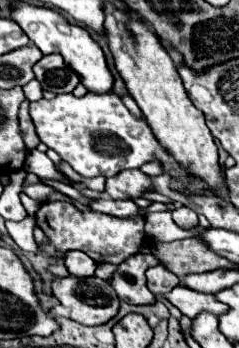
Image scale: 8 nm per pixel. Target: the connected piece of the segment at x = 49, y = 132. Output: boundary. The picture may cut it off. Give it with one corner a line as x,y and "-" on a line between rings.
115,92
107,94
85,94
83,98
75,98
73,94
59,94
51,100
41,98
39,102
29,104
29,116
35,124
37,136
41,142
55,150
73,170
81,176
115,176
127,168
141,168
145,162
161,162
163,172
171,176
171,188
181,194
215,194
211,186
207,186
197,176
189,174
173,156
157,142
149,124
143,118
135,118
121,98

